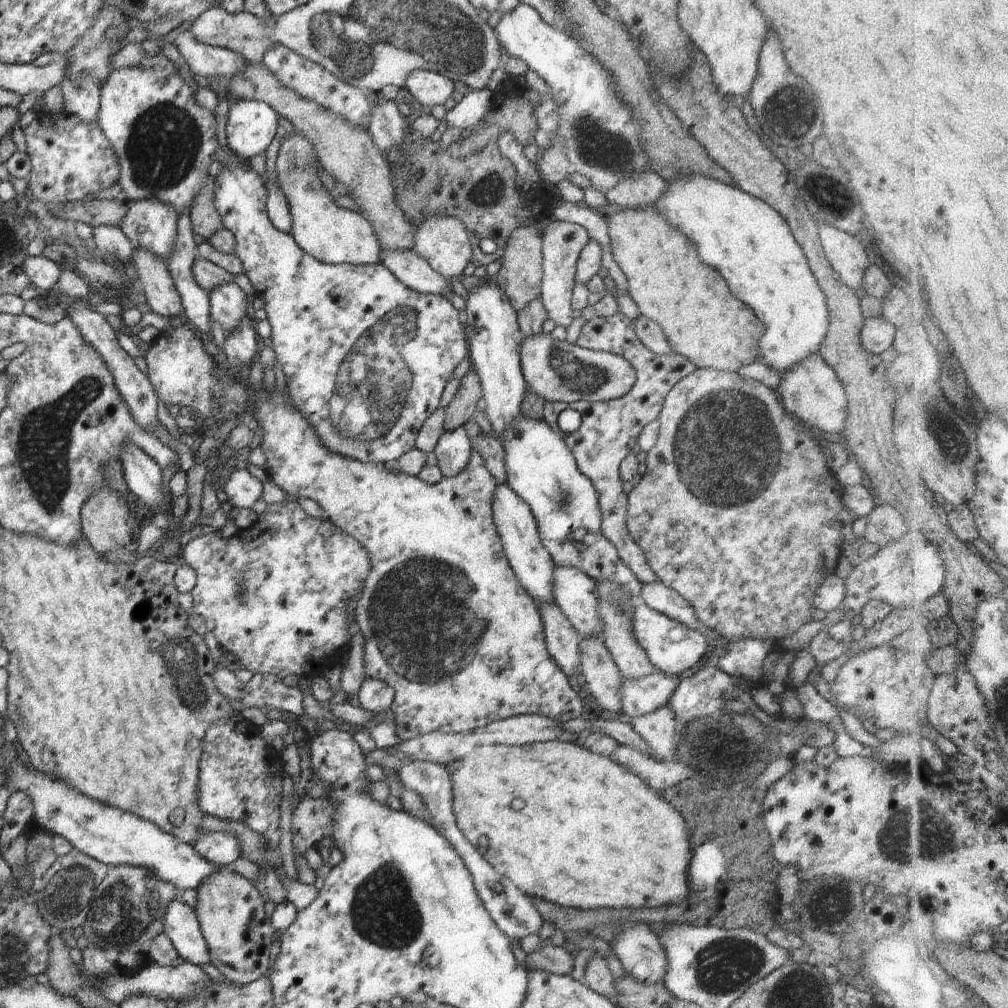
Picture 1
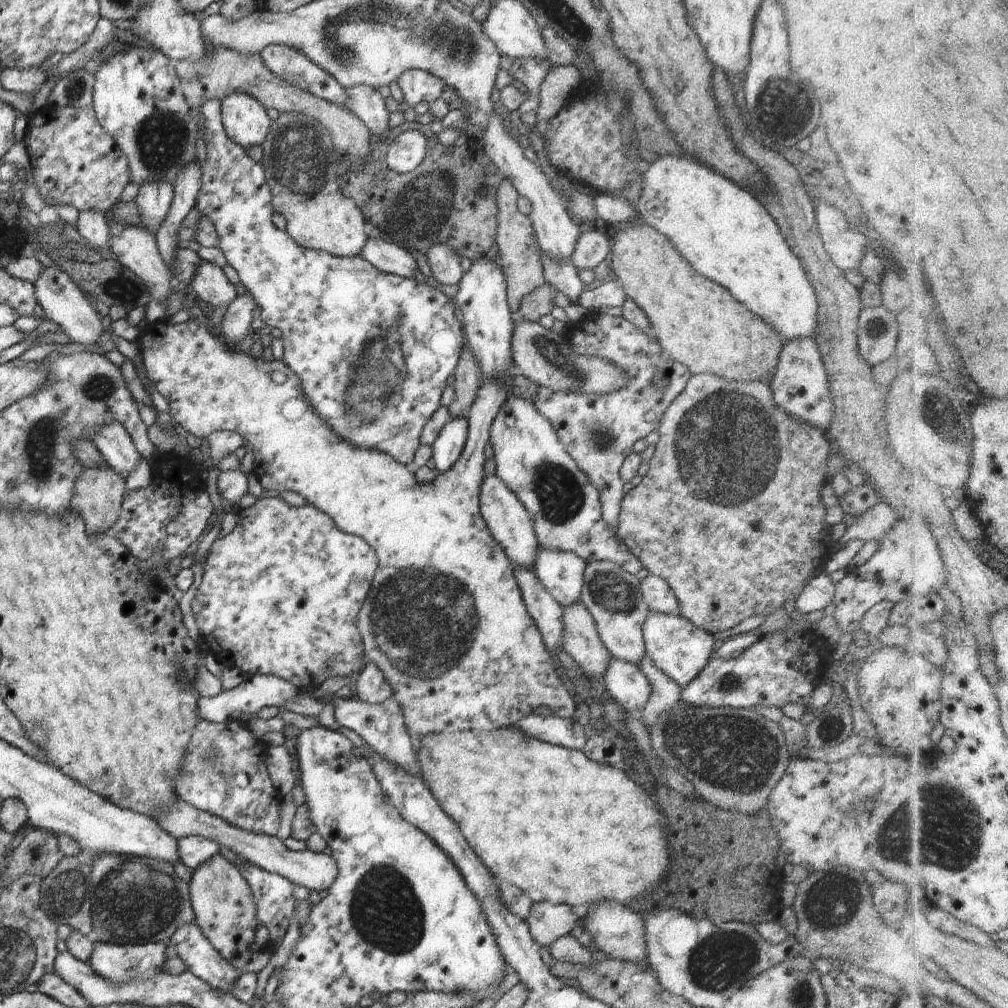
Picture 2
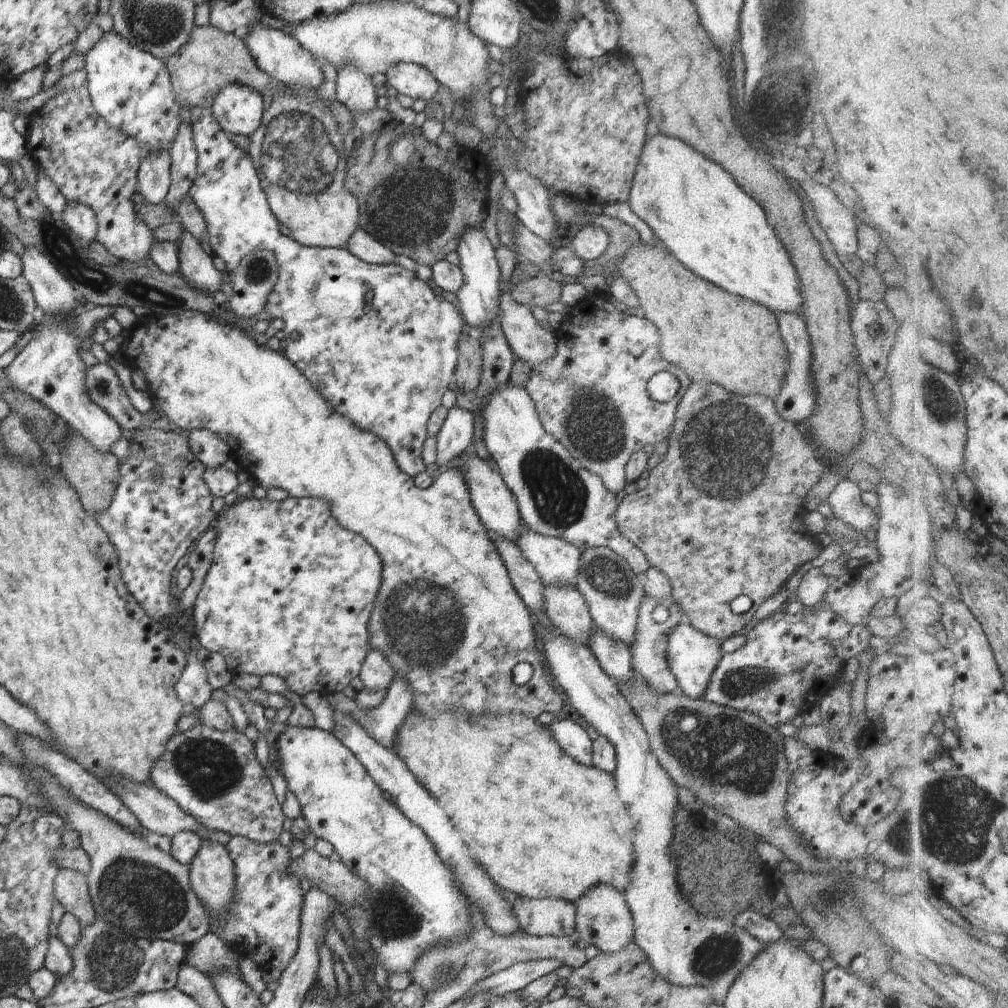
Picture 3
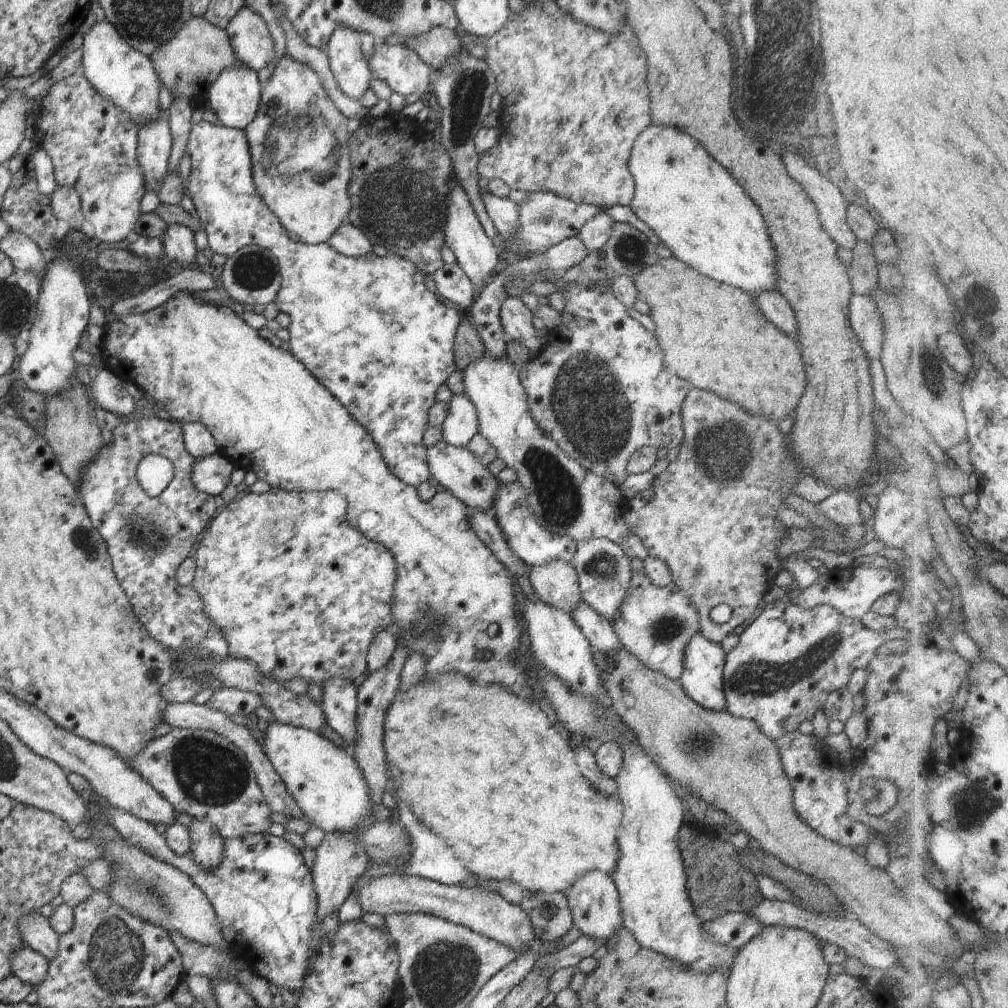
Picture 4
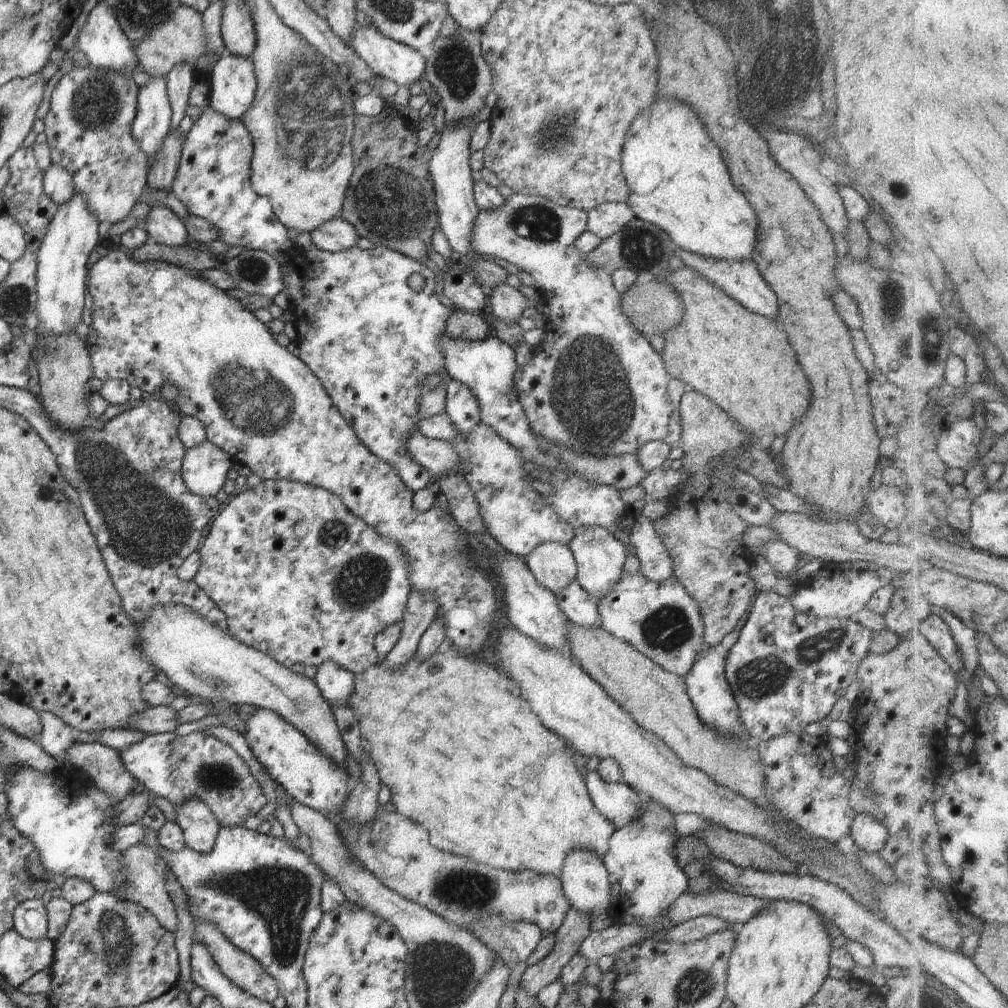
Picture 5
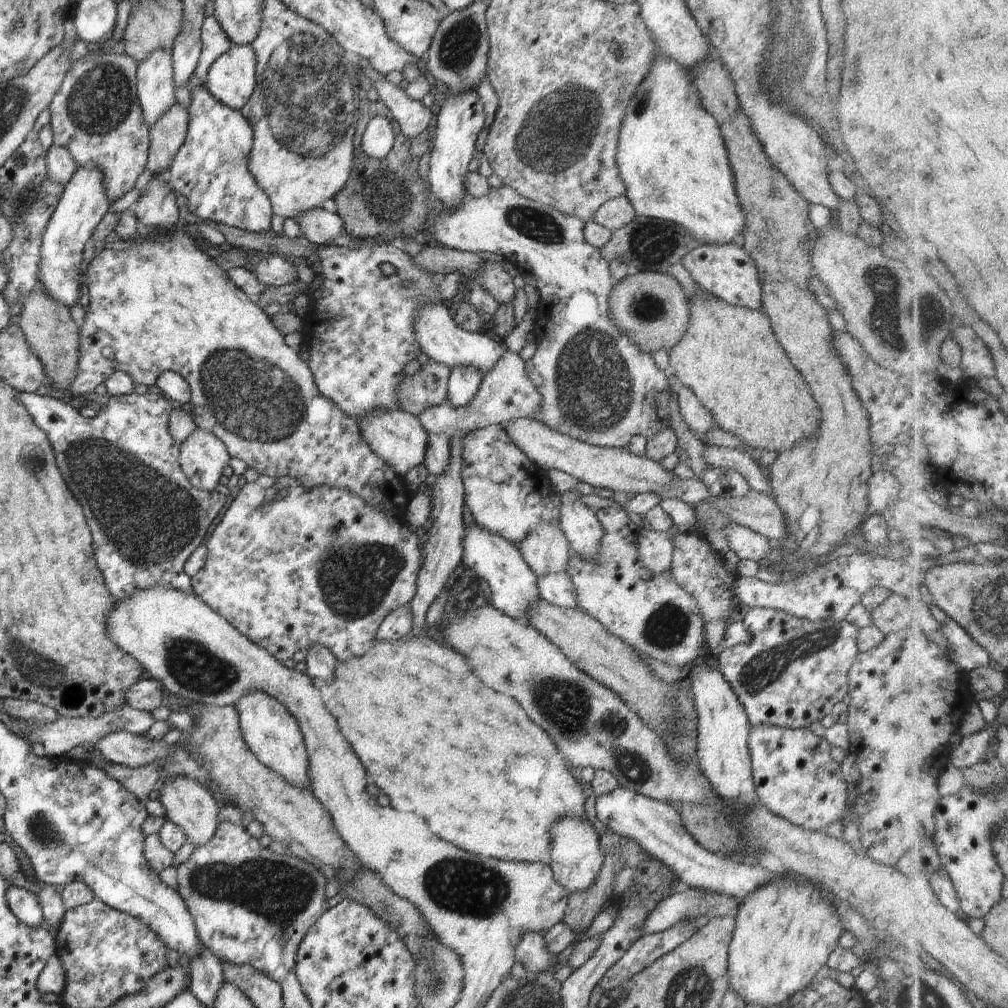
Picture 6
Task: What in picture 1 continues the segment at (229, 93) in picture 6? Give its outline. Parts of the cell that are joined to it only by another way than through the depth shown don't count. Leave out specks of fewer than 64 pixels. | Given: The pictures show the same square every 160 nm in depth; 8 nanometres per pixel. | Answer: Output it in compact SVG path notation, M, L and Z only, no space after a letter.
M240 99L230 103L227 146L246 160L266 151L276 136L278 117L279 114L262 101Z

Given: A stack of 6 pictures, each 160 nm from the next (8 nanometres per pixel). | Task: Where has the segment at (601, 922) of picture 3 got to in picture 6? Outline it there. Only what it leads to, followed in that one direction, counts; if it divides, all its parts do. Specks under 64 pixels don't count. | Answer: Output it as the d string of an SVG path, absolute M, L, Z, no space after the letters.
M574 816L557 818L552 824L552 850L550 850L549 868L553 876L566 891L572 894L580 894L588 890L598 880L598 874L604 866L603 850L599 846L599 835L591 822L584 822Z

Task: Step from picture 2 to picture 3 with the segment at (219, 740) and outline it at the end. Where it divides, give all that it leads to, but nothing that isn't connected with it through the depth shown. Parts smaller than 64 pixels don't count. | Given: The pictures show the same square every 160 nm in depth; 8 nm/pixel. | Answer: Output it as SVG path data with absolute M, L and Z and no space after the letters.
M198 722L169 738L164 754L152 765L148 783L167 794L186 814L192 815L208 830L220 830L233 837L240 835L257 843L278 841L286 817L274 795L268 774L256 759L254 747L254 742L243 732L225 733Z

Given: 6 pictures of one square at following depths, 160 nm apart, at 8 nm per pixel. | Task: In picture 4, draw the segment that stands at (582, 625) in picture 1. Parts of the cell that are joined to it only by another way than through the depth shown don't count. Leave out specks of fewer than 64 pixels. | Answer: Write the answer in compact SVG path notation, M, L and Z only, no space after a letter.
M498 480L497 483L497 491L491 508L493 511L492 516L497 520L498 526L501 528L512 552L530 568L556 559L572 563L577 549L577 542L566 535L548 532L537 523L527 501L527 492L518 481L502 482Z

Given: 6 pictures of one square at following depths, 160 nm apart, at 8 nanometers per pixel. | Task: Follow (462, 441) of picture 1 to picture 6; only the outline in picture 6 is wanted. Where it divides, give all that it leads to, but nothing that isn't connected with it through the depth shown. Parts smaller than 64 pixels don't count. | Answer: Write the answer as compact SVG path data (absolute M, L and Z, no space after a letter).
M456 366L452 368L447 383L447 400L455 408L464 408L470 404L480 388L482 373L474 366Z

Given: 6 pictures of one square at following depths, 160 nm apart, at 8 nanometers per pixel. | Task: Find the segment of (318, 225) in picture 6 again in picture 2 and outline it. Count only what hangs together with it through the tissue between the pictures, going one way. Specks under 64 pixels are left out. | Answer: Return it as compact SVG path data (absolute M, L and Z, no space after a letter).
M380 237L368 238L360 256L378 270L409 279L415 278L414 270L418 266L414 256L401 246L386 242Z

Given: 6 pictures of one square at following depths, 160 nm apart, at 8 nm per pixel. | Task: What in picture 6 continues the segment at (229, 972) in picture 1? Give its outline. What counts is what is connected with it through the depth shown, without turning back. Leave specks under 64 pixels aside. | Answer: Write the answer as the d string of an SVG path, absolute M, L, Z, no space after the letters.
M176 776L176 778L168 778L168 780L159 780L156 789L160 792L159 802L166 810L165 819L174 822L186 834L187 841L194 844L195 847L206 846L219 827L220 806L216 803L211 792L198 784L192 778L184 776Z

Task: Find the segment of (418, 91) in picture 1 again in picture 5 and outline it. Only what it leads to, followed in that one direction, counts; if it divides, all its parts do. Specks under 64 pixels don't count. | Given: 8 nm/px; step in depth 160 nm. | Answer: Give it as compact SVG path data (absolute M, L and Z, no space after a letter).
M367 22L368 26L362 26L356 23L354 28L354 38L350 40L350 47L366 64L375 76L389 79L397 84L398 87L410 87L411 84L418 81L422 74L425 73L426 62L425 59L416 51L405 46L400 42L395 42L390 38L383 36L372 26L371 23Z

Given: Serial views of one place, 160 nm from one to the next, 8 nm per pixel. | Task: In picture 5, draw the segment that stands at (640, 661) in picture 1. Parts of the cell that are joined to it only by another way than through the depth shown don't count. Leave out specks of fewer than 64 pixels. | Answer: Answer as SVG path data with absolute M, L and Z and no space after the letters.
M586 526L580 530L573 530L574 538L567 548L572 552L577 565L575 582L595 600L604 598L614 590L614 584L622 578L623 567L626 561L626 545L614 538L608 530L598 526Z

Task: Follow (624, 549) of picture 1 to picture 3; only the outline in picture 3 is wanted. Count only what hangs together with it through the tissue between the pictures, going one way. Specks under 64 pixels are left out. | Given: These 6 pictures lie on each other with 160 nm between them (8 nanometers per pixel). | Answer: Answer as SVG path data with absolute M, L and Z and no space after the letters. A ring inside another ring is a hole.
M606 292L588 295L570 307L554 333L557 337L556 354L550 362L532 367L524 387L534 401L544 430L560 441L586 470L600 477L612 494L617 495L628 482L625 466L630 456L642 451L646 444L660 444L671 435L677 406L692 380L682 368L662 358L657 326L645 317L621 313L612 305L611 296ZM662 370L674 374L680 382L677 395L665 403L653 400L646 391L648 380Z

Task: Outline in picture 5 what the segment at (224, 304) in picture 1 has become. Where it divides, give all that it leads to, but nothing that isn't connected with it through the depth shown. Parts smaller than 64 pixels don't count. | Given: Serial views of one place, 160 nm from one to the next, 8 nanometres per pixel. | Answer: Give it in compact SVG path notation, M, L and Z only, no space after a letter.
M166 206L150 207L144 230L151 242L158 245L177 247L193 244L182 220Z

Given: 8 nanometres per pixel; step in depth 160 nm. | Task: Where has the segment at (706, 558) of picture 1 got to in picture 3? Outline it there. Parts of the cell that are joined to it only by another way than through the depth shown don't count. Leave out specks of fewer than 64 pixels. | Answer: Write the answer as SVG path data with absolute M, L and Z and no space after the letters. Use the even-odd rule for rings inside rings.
M706 381L691 382L681 396L668 440L670 445L668 452L662 456L661 462L651 470L646 488L626 495L619 502L615 516L618 530L644 553L651 567L661 570L670 579L671 595L683 610L685 620L688 620L701 633L715 638L717 641L723 641L738 634L742 628L746 628L746 624L750 623L760 605L783 588L794 570L820 556L823 546L816 538L816 534L810 532L802 521L806 512L802 507L802 500L830 466L820 454L820 448L816 447L806 436L806 431L800 430L800 424L786 422L777 413L775 402L771 398L762 395L734 394L720 386L708 384ZM742 594L752 600L752 606L748 612L735 614L730 609L730 602Z

